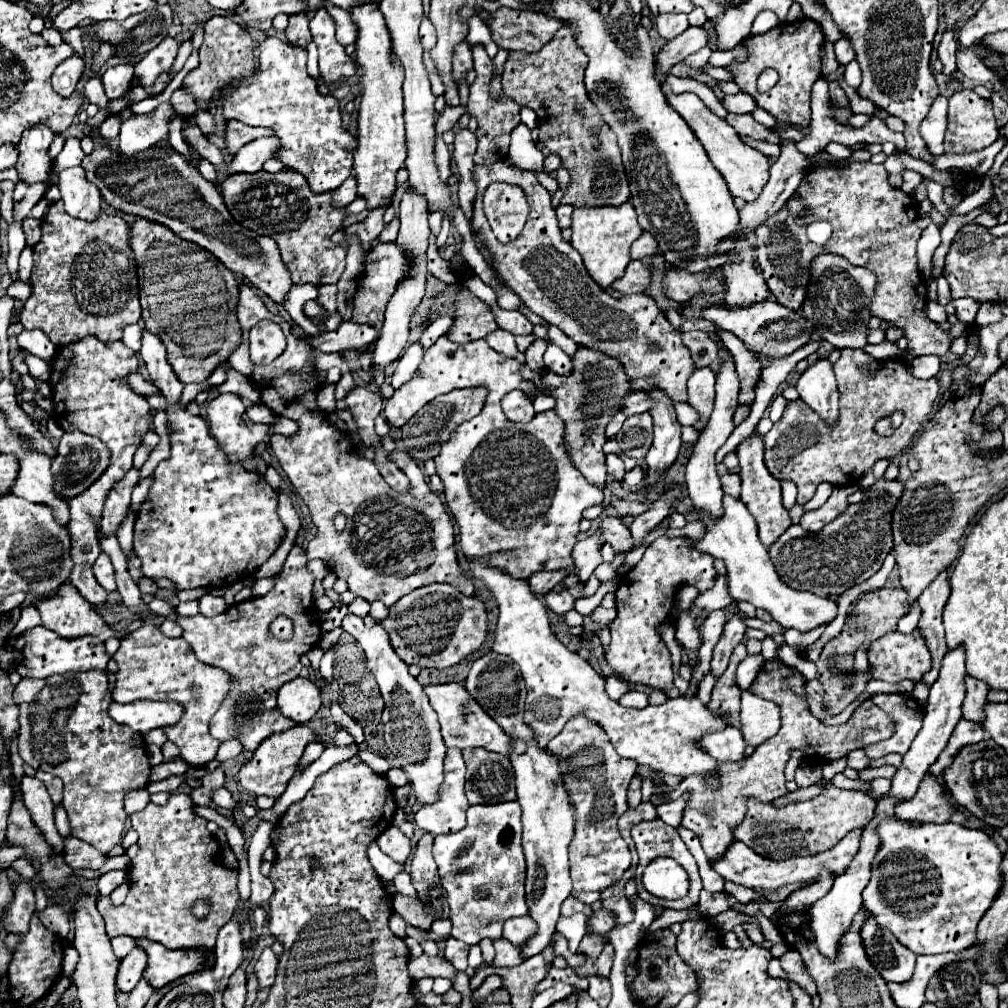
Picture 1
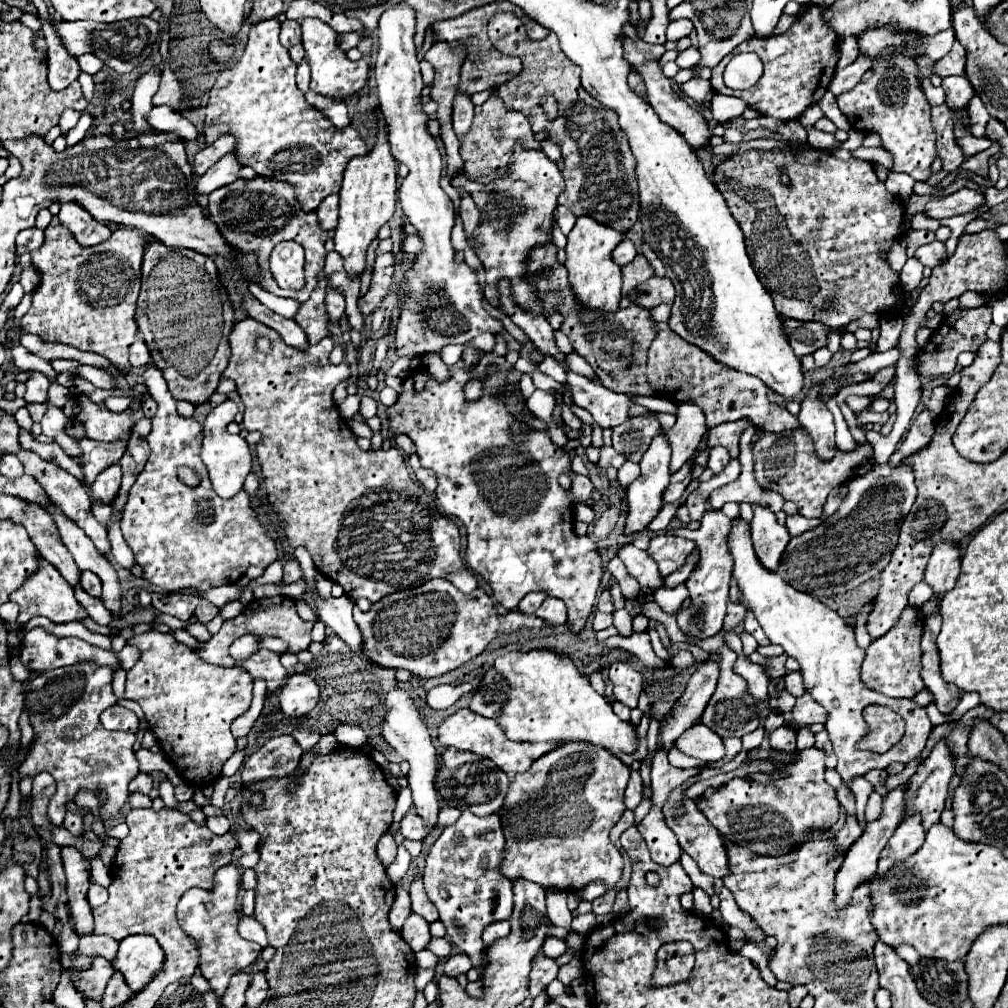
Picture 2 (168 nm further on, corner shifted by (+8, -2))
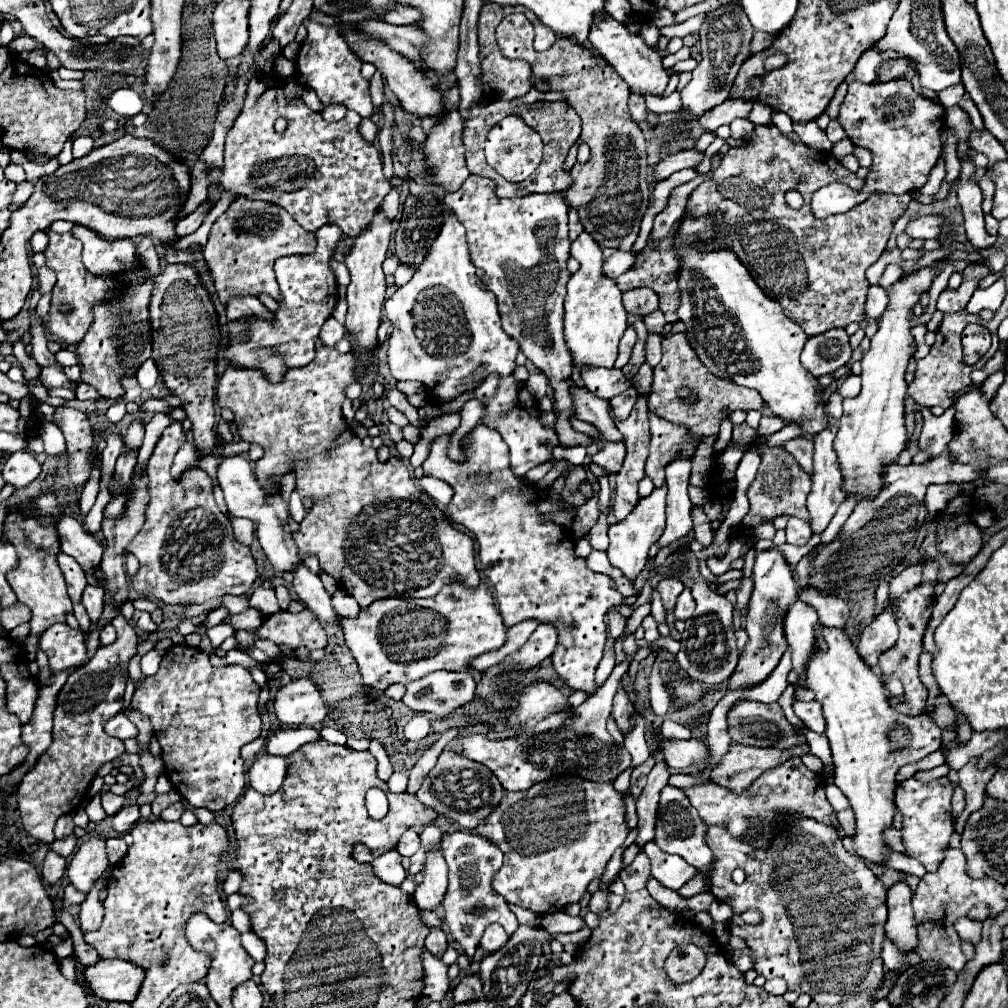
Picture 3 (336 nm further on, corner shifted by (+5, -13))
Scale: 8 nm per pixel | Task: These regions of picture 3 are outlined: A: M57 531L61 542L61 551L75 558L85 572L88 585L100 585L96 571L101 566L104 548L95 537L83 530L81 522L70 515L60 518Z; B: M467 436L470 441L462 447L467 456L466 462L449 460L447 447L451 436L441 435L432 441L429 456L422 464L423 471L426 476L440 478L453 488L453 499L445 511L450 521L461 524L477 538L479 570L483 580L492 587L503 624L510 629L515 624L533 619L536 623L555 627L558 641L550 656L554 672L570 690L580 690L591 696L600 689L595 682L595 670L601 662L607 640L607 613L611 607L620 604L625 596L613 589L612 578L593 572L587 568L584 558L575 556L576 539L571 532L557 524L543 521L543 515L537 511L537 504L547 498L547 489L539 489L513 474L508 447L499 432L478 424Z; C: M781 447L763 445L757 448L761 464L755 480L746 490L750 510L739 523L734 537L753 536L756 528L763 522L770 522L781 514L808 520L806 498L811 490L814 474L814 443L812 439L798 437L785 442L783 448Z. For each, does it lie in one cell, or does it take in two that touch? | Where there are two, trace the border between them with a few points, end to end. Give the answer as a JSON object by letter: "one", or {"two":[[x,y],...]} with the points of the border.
{"A":"one","B":"one","C":{"two":[[783,446],[793,456],[798,465],[811,476]]}}

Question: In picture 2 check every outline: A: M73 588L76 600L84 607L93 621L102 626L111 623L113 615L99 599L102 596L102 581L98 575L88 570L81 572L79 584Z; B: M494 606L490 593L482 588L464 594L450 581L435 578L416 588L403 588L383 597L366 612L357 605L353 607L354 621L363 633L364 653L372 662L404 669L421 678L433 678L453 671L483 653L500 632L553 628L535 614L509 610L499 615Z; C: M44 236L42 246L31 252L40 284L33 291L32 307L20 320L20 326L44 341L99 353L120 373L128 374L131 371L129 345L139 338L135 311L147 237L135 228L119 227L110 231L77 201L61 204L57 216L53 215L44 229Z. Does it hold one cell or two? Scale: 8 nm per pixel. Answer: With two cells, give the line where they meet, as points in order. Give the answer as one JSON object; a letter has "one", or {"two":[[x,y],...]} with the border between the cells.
{"A":{"two":[[78,584],[88,592],[98,598]]},"B":"one","C":{"two":[[57,215],[58,219],[71,234],[84,245],[96,244],[104,240],[112,231]]}}

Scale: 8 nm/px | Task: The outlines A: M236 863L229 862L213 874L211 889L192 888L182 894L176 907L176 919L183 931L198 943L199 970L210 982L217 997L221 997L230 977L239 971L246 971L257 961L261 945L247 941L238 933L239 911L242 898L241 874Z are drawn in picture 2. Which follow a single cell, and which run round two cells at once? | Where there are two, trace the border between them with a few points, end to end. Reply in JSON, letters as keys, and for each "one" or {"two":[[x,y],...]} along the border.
{"A":"one"}

